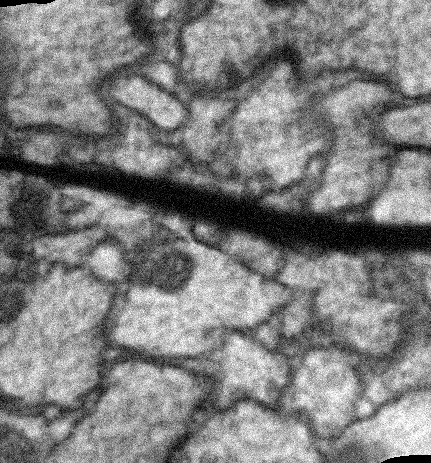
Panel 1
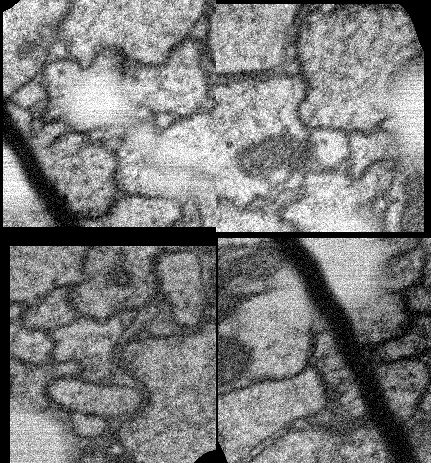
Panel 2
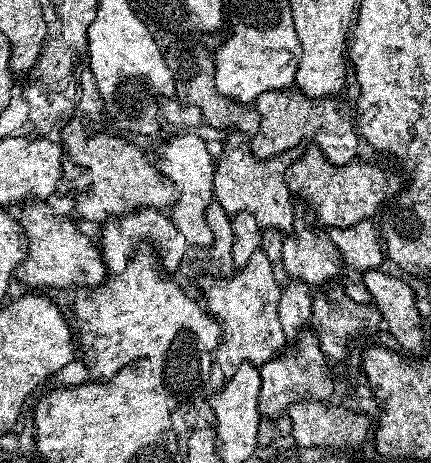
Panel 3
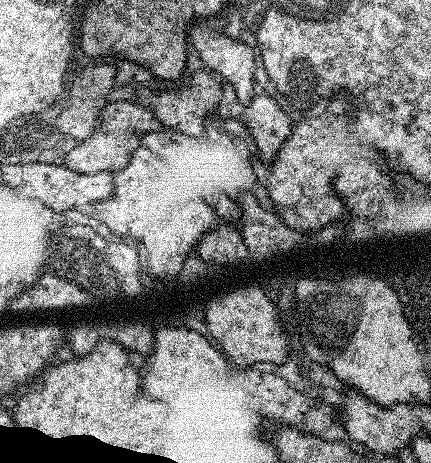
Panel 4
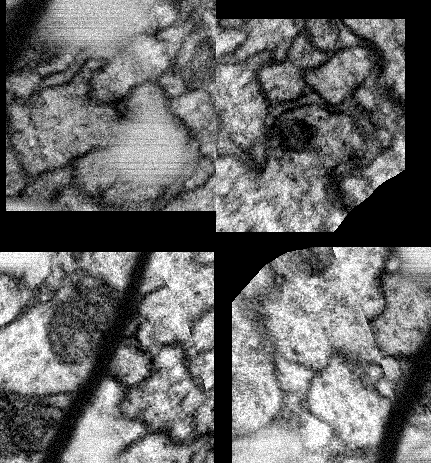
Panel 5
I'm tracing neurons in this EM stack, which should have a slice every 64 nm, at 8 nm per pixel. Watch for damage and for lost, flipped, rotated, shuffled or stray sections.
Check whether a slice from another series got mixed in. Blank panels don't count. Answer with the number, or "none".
none

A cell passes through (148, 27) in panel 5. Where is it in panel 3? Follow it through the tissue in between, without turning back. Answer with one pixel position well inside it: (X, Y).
(202, 462)

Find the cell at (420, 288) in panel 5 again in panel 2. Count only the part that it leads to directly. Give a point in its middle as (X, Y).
(182, 85)

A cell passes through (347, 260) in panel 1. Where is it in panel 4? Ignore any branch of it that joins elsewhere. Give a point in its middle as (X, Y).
(241, 322)

